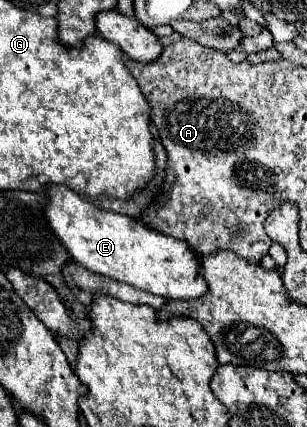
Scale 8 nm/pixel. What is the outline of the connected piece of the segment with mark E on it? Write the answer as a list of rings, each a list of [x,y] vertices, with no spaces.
[[[52,185],[46,195],[46,219],[78,265],[166,299],[188,301],[208,293],[208,285],[200,275],[200,257],[188,243],[162,235],[128,215],[98,209],[68,187]]]

